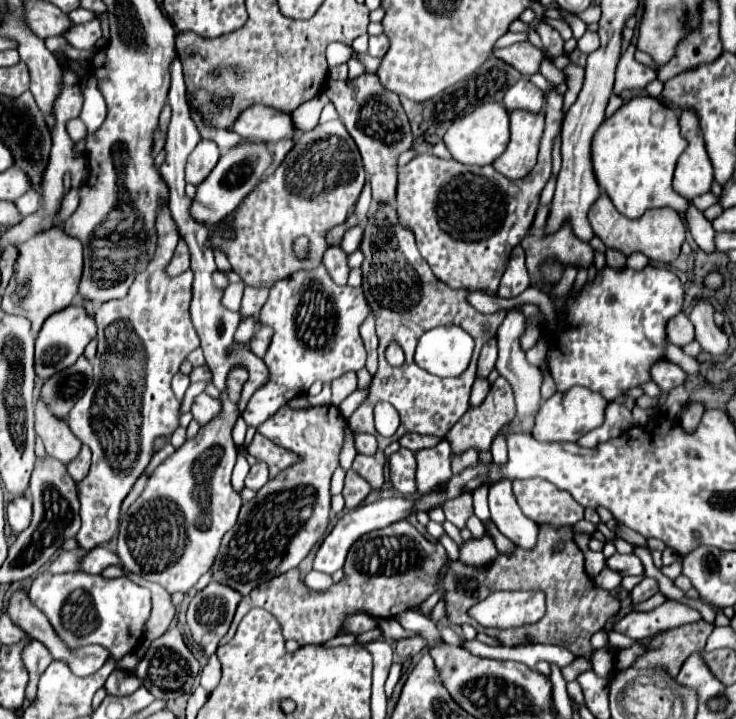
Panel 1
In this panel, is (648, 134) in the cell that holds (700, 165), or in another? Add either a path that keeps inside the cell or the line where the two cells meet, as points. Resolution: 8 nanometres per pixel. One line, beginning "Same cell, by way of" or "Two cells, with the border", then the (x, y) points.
Two cells, with the border (678, 112), (680, 129), (682, 135), (686, 138), (687, 147), (677, 160), (675, 173), (673, 174), (673, 188), (687, 200)

